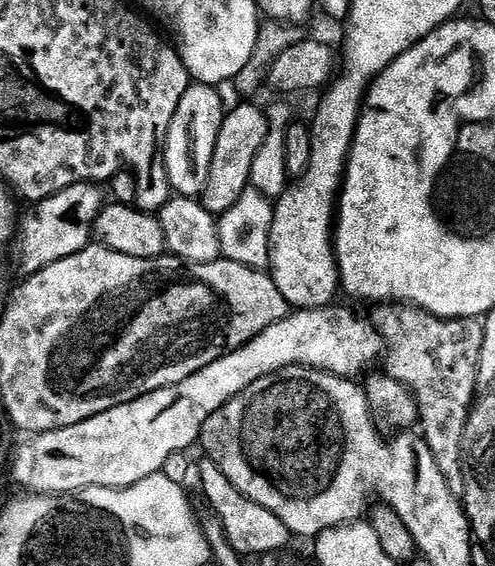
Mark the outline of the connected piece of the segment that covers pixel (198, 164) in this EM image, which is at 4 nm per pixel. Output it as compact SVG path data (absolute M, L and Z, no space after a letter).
M192 83L185 90L177 106L177 114L173 114L173 122L162 141L161 159L167 168L171 187L180 197L198 197L206 185L214 146L225 115L223 96L219 91L218 87L209 84Z

